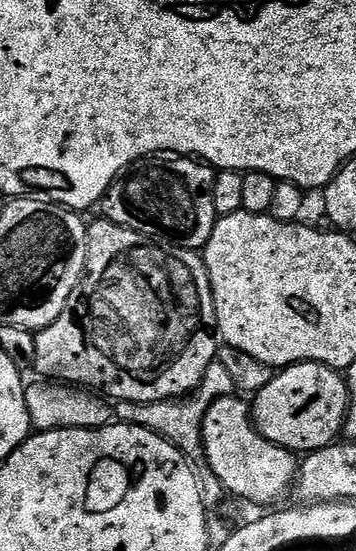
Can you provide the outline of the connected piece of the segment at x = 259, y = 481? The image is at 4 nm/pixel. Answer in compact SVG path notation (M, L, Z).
M238 397L217 399L206 410L202 426L202 448L206 451L208 470L222 483L223 492L247 499L250 503L274 503L291 494L298 478L299 460L295 452L286 451L263 437L249 414L242 412Z

